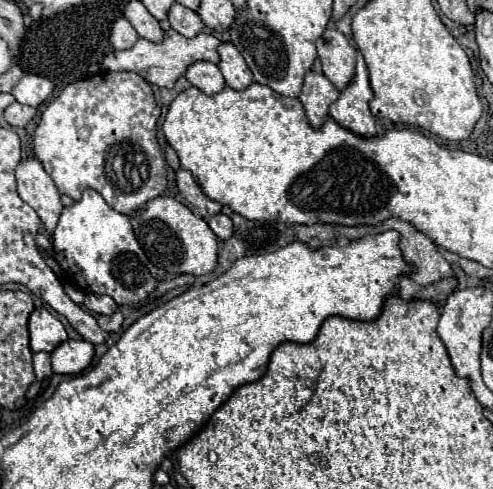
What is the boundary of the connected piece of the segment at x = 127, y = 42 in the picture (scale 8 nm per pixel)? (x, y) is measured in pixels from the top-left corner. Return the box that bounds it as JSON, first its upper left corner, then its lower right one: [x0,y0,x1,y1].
[110,18,138,50]

